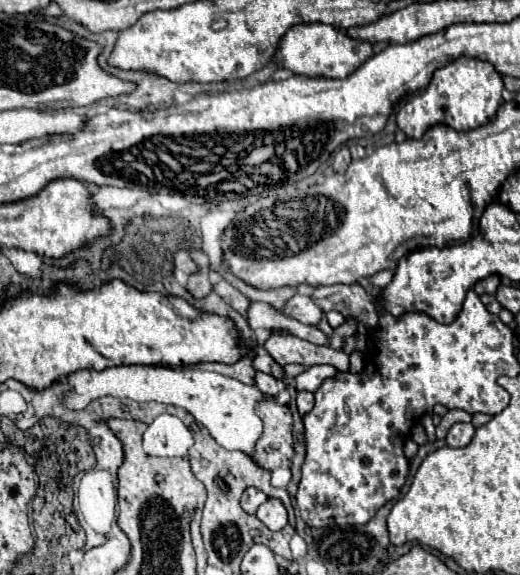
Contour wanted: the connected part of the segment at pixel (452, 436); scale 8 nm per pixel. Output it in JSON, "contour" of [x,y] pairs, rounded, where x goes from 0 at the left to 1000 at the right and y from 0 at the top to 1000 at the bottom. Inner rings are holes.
{"contour":[[[875,736],[863,746],[856,767],[863,777],[894,777],[906,767],[910,753],[913,753],[913,743],[906,736]]]}

